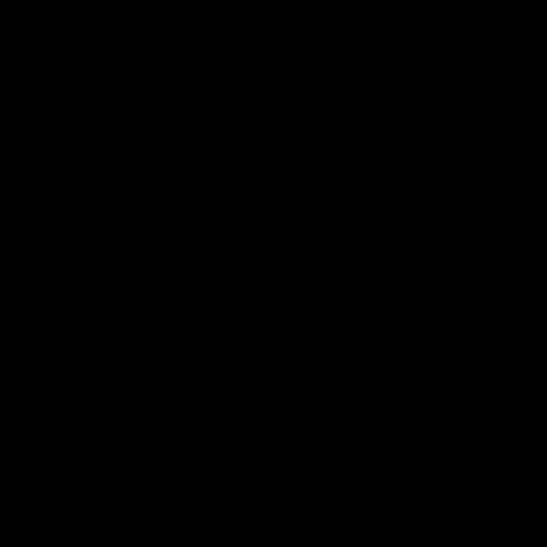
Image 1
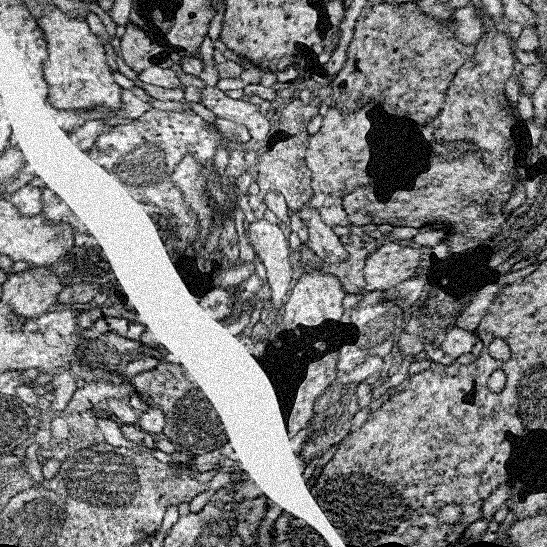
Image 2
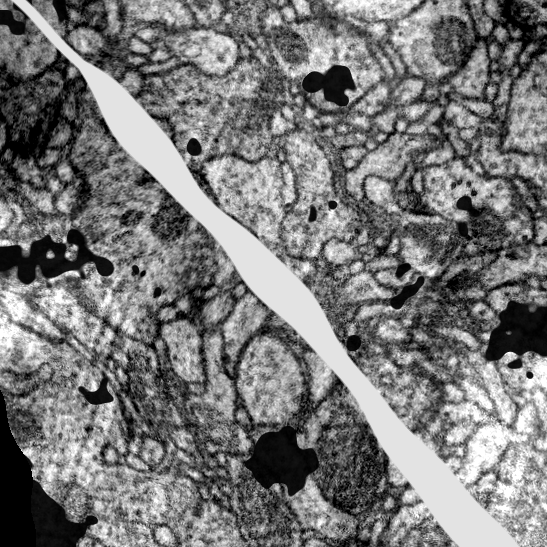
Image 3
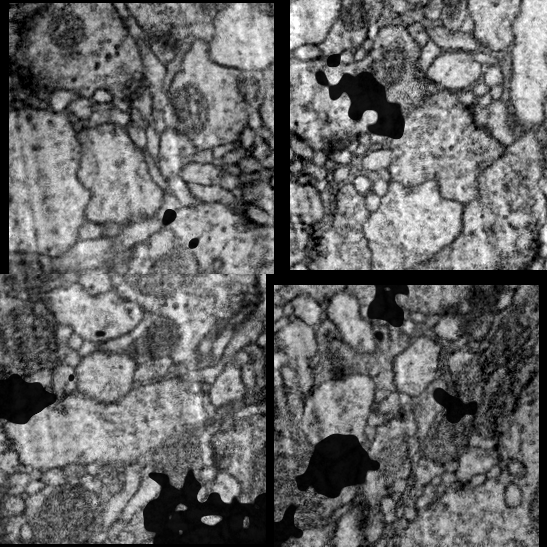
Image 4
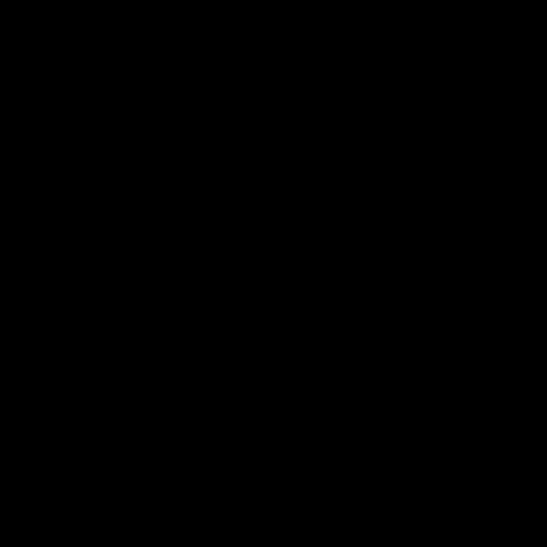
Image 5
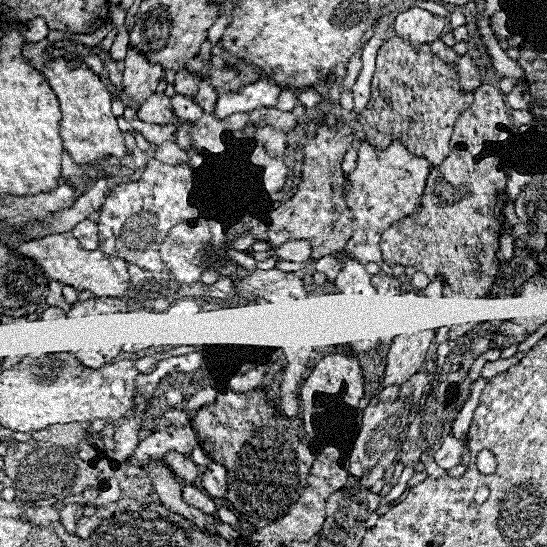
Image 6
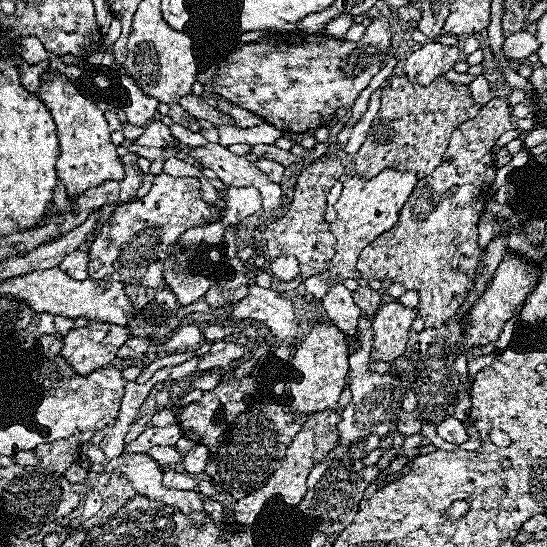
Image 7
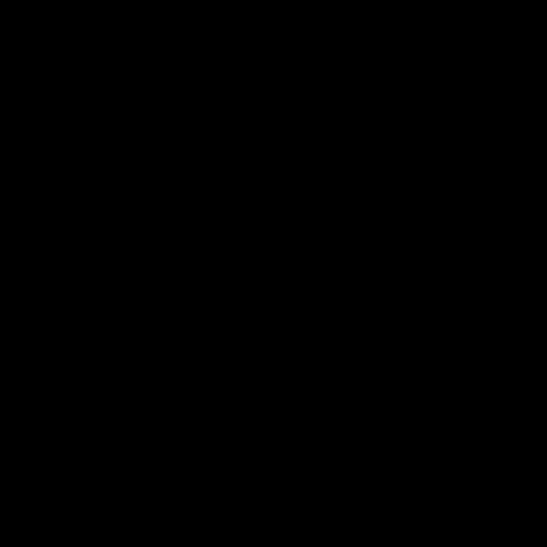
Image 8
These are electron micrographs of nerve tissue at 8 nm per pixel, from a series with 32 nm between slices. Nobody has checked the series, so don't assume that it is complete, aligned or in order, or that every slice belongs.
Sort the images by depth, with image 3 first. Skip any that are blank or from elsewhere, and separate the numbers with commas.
3, 7, 6, 2, 4

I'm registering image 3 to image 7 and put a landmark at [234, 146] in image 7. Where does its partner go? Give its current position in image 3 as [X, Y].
[383, 134]

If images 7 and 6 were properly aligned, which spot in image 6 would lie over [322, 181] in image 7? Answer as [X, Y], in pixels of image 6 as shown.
[334, 147]

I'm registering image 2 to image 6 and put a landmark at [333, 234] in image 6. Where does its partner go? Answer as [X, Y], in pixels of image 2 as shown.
[299, 191]

